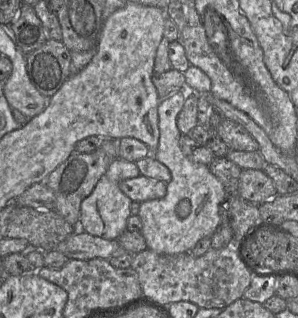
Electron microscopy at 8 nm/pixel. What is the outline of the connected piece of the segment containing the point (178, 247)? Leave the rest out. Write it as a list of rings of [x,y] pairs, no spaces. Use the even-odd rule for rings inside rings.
[[[187,89],[180,91],[161,100],[158,105],[160,134],[153,157],[169,169],[171,180],[167,183],[166,195],[161,199],[142,202],[138,213],[147,248],[165,255],[190,253],[201,239],[211,237],[220,224],[219,206],[226,198],[224,185],[208,165],[191,161],[181,150],[182,133],[177,126],[177,117],[187,94]]]

